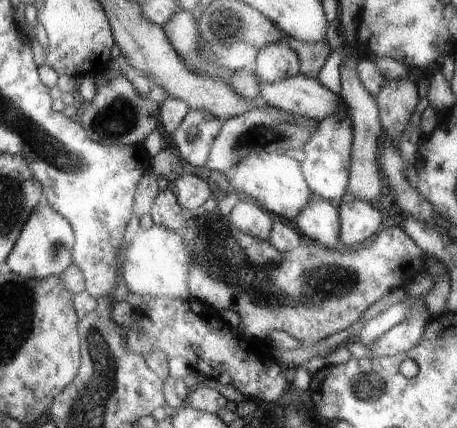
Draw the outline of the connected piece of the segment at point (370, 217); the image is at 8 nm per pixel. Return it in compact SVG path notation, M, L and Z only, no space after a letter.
M345 198L336 205L339 218L338 241L341 247L363 243L379 231L383 217L369 202Z

